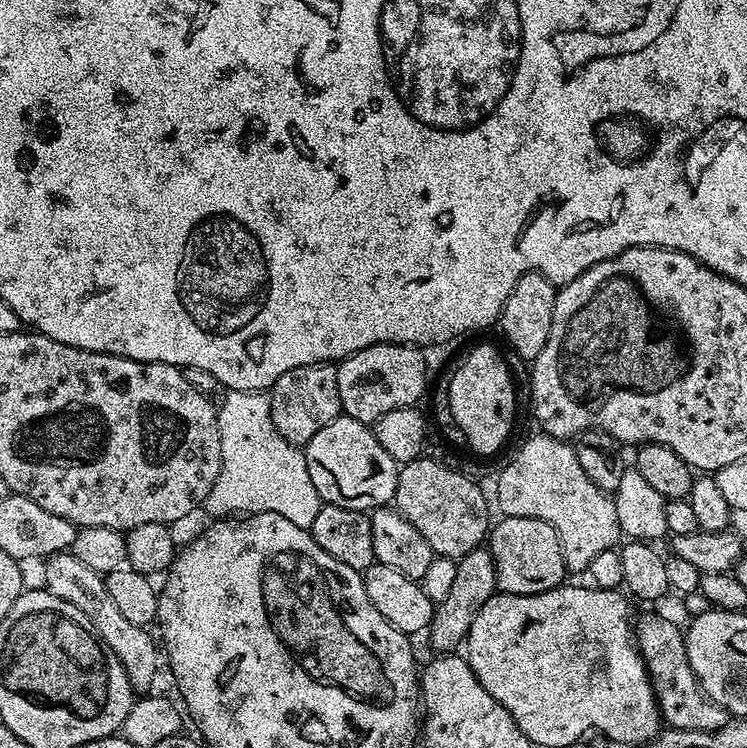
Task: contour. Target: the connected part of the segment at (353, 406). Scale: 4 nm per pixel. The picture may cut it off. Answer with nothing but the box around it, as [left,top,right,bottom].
[335,344,428,426]

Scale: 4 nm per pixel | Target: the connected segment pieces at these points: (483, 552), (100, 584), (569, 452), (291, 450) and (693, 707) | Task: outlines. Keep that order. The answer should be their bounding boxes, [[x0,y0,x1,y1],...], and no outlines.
[[426,546,498,654],[42,551,158,693],[495,435,621,573],[204,391,323,529],[634,616,730,732]]

